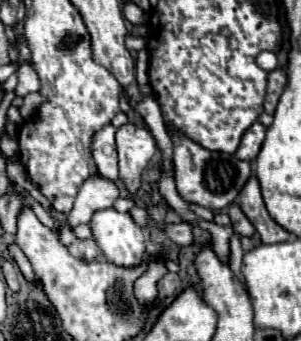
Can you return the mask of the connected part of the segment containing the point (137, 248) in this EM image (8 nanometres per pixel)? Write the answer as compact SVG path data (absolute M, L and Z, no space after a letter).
M113 207L99 209L93 213L89 225L95 243L111 263L133 267L143 261L143 233L129 213L119 213Z

